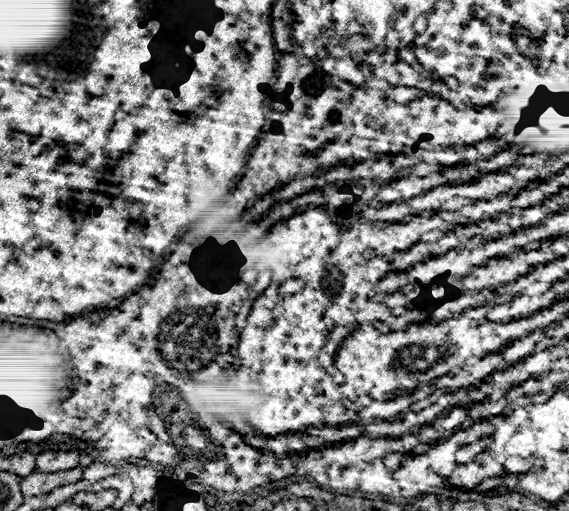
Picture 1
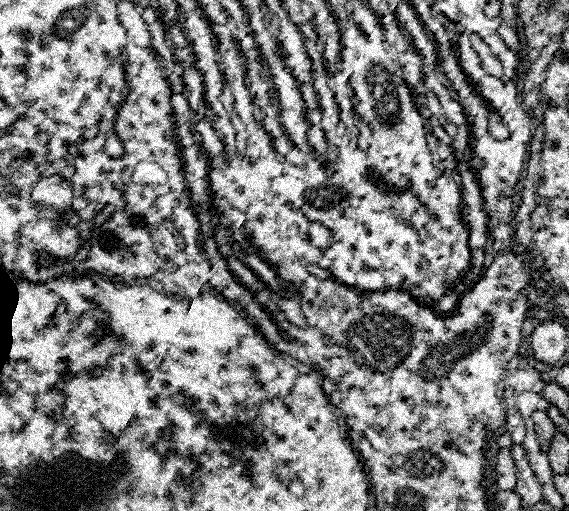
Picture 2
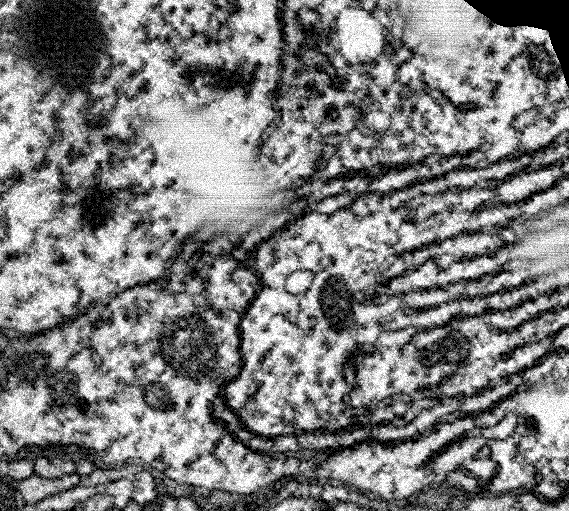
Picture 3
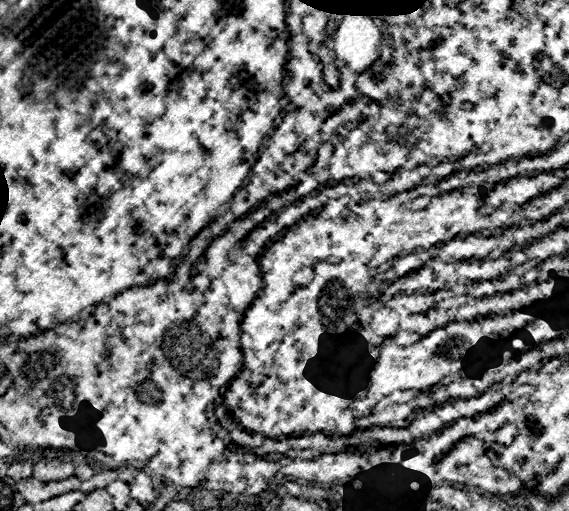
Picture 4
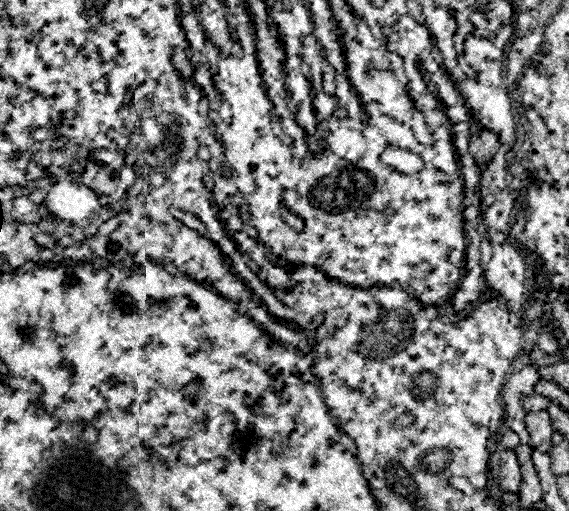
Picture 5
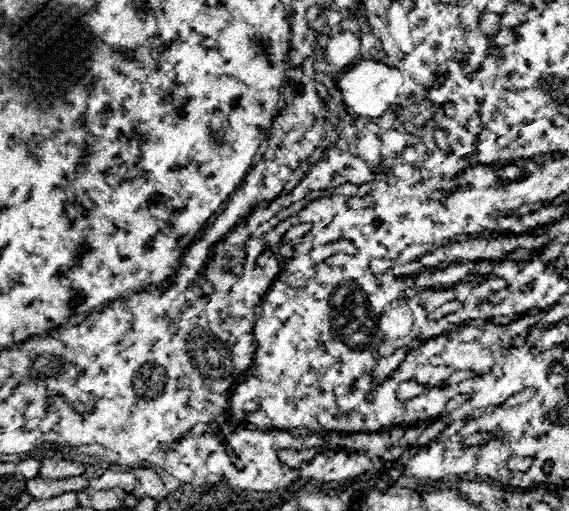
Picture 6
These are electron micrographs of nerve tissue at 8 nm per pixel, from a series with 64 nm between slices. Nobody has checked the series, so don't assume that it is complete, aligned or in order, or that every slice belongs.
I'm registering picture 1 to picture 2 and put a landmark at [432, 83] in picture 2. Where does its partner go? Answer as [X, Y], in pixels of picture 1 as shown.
[444, 403]

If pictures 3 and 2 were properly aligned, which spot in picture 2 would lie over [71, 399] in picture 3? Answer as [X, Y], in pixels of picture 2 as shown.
[440, 456]

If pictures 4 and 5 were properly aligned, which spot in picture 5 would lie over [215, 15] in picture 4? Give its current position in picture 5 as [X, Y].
[48, 343]

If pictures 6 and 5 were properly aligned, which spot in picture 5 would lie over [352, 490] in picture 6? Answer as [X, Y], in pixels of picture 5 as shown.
[522, 181]

